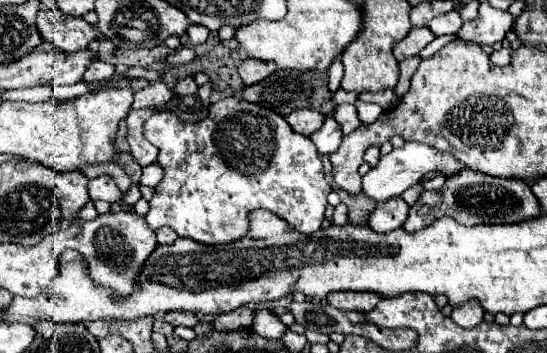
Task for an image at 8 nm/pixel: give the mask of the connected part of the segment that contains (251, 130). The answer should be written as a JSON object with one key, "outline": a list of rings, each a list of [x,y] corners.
{"outline":[[[225,97],[209,105],[207,117],[197,123],[181,121],[171,111],[157,111],[143,123],[143,135],[159,149],[157,163],[165,171],[163,179],[155,187],[153,199],[149,201],[151,209],[145,215],[145,221],[153,231],[159,227],[171,227],[179,237],[187,237],[203,245],[229,245],[247,235],[249,213],[259,207],[269,209],[301,233],[311,235],[321,229],[327,195],[333,187],[325,177],[315,143],[309,137],[293,133],[291,125],[279,113],[245,99]]]}

